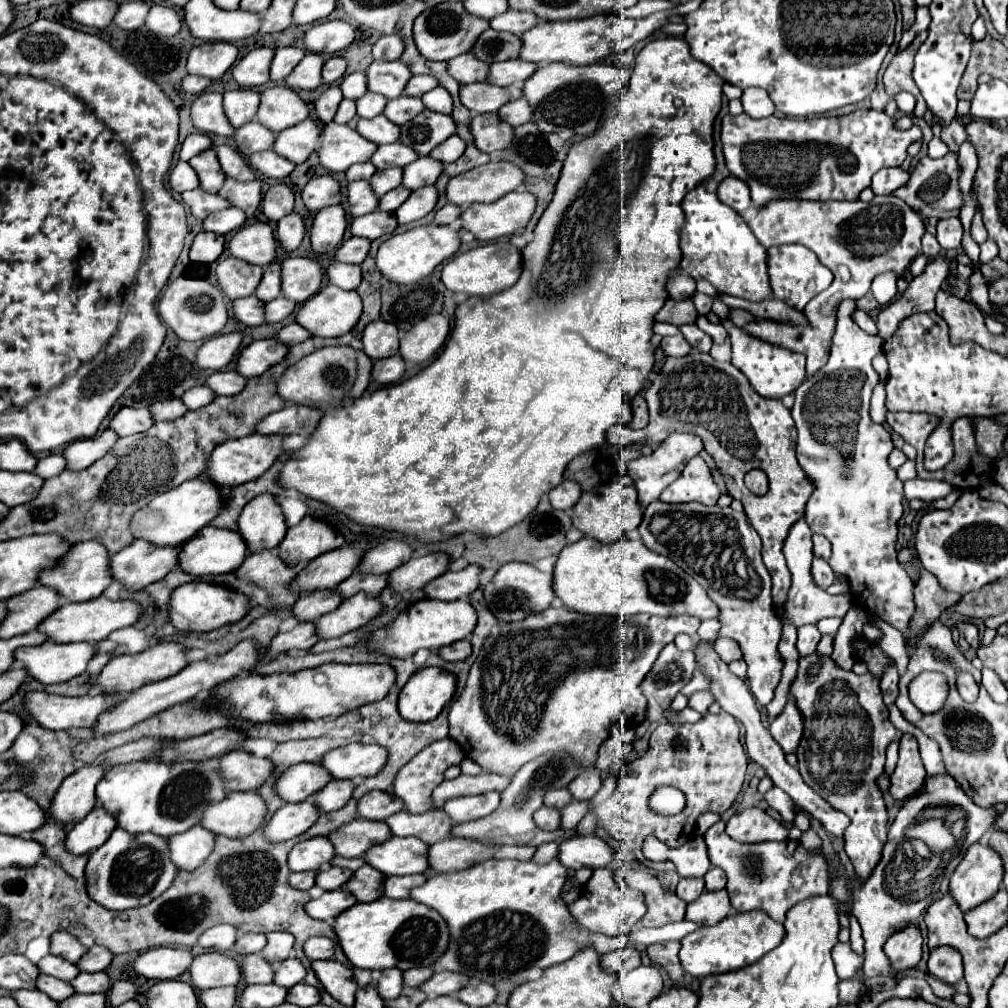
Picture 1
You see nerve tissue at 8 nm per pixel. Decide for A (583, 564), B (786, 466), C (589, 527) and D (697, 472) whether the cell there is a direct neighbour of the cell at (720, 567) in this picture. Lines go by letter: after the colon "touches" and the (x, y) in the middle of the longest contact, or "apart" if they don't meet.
A: touches (686, 572)
B: touches (764, 564)
C: touches (642, 518)
D: touches (687, 502)

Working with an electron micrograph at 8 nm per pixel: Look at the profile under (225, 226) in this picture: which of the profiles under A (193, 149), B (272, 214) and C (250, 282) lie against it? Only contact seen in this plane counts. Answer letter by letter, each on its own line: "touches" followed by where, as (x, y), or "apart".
A: apart
B: apart
C: apart

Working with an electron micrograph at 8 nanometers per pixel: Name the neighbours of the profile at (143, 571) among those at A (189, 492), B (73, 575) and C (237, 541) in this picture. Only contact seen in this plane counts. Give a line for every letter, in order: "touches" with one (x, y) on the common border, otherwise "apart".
A: touches (155, 544)
B: touches (110, 569)
C: touches (179, 556)

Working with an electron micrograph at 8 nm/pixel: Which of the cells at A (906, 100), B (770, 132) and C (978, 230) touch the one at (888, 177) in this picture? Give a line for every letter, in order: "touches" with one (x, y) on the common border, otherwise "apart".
A: apart
B: touches (881, 170)
C: apart

